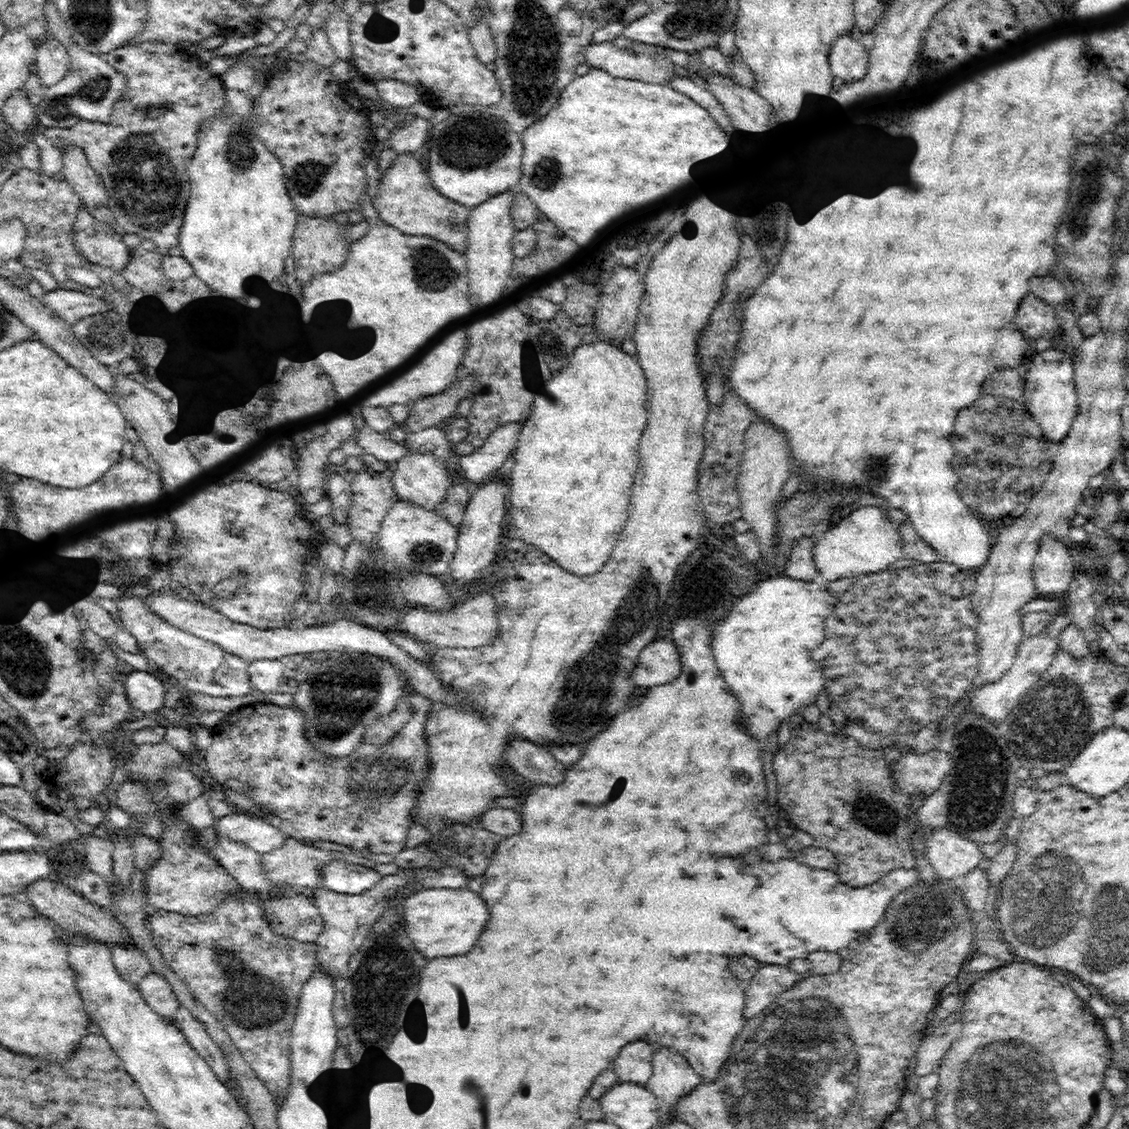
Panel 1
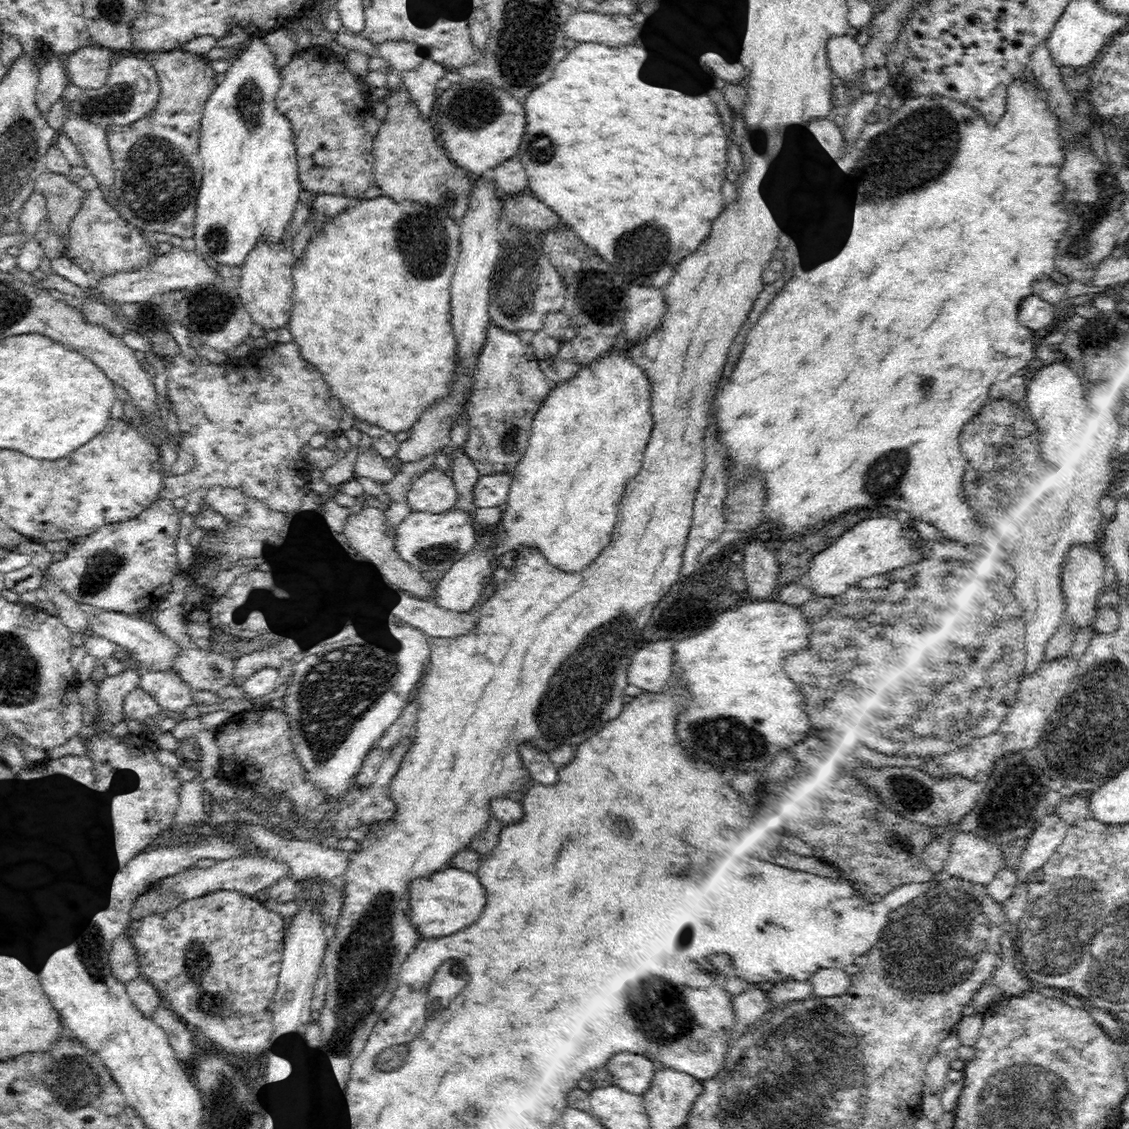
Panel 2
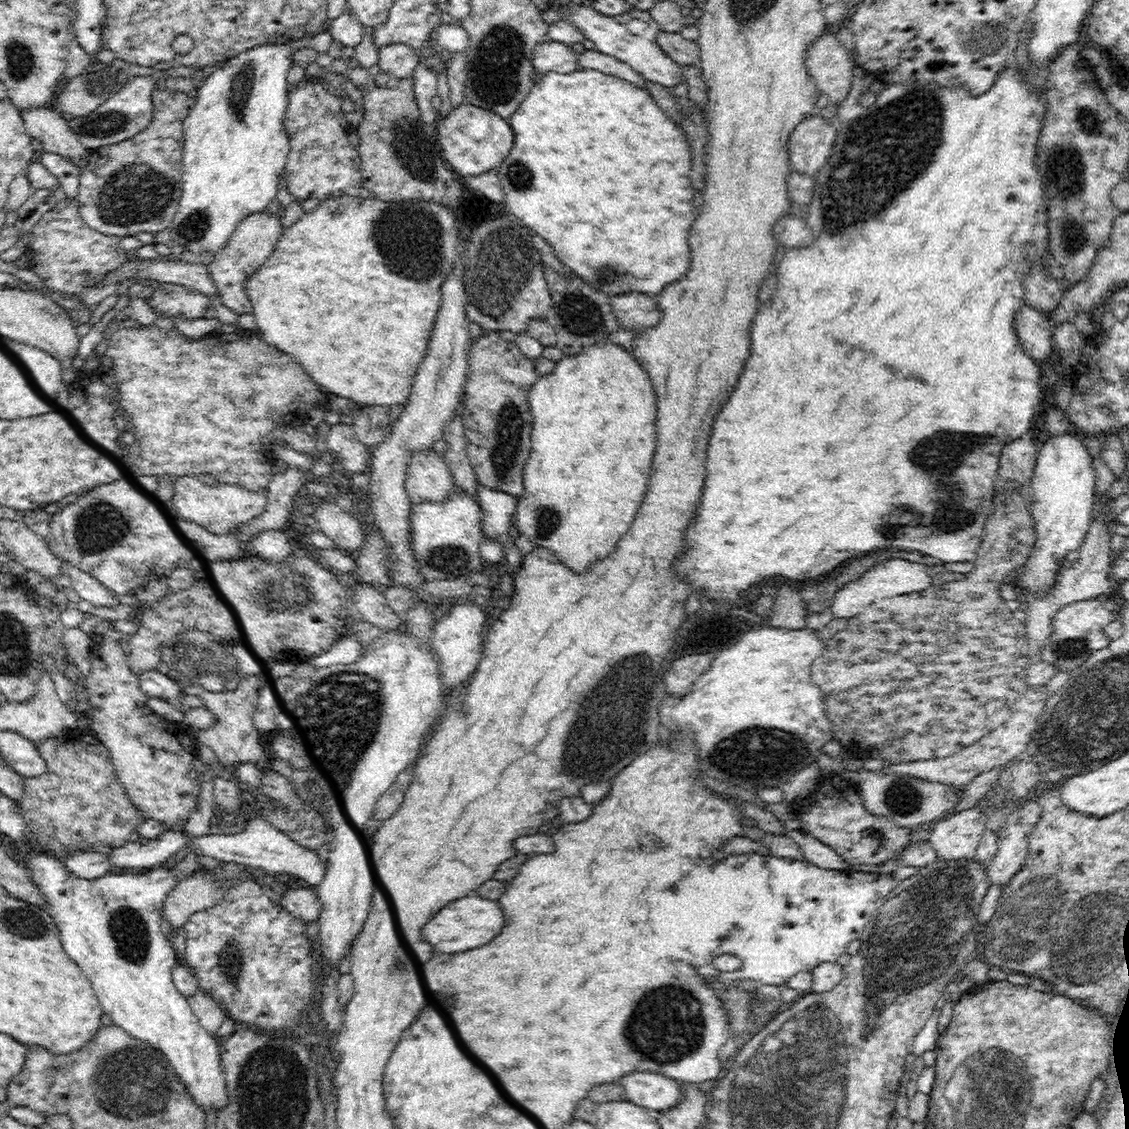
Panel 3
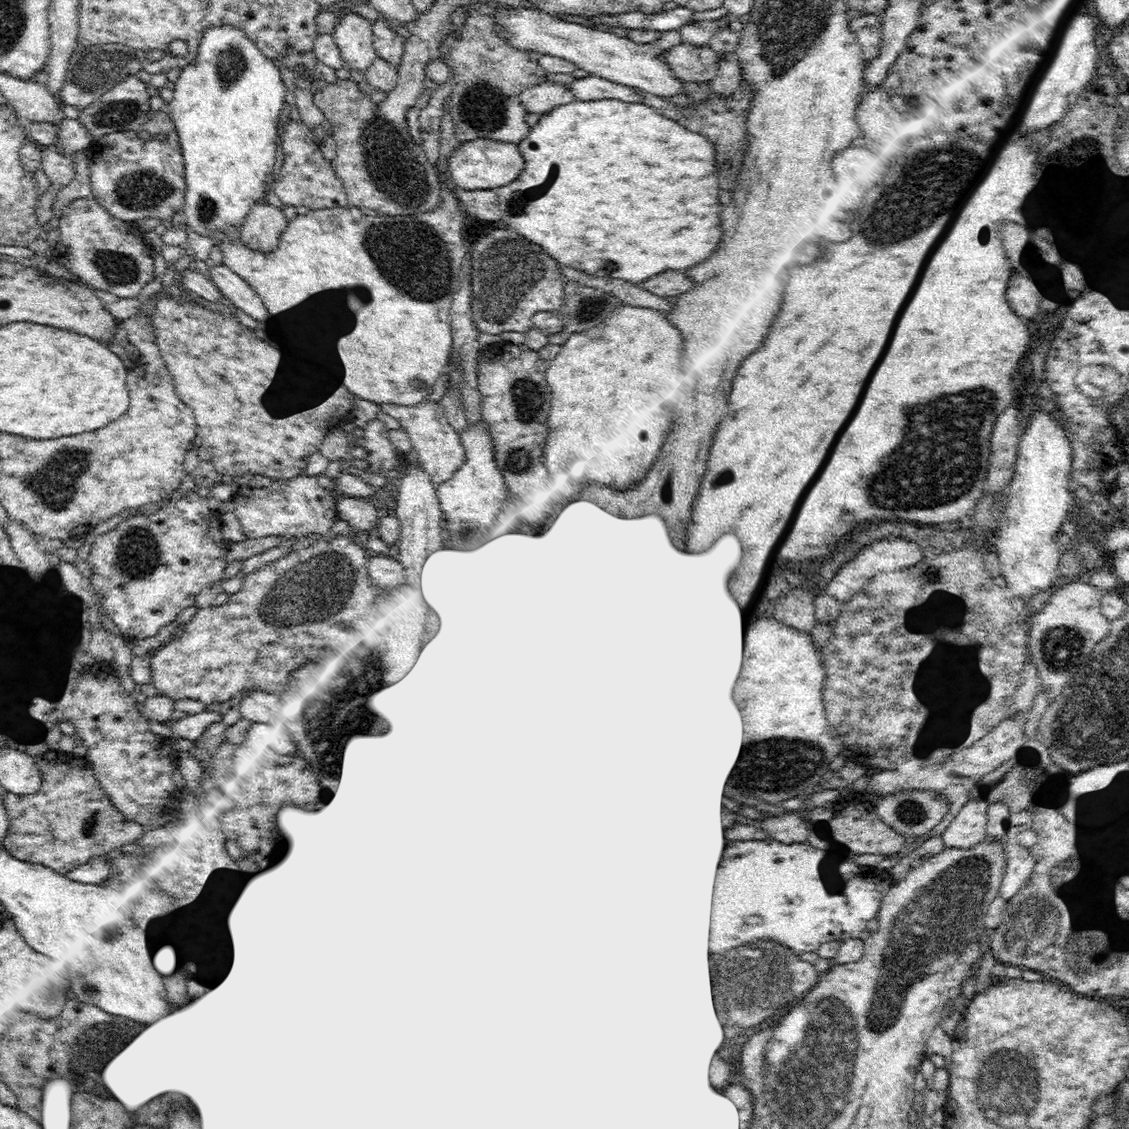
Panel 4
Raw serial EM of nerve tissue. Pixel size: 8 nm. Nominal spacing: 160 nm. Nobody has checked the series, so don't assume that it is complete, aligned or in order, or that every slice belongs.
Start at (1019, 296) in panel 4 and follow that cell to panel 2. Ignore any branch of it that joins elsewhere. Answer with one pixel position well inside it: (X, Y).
(1036, 313)

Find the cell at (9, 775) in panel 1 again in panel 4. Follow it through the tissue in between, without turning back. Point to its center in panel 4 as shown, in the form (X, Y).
(16, 772)

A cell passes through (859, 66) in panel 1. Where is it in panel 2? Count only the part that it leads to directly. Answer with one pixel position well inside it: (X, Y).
(845, 55)

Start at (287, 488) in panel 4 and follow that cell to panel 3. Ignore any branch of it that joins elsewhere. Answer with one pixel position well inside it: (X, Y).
(216, 508)

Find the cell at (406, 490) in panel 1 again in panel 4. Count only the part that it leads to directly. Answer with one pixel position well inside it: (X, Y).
(438, 443)

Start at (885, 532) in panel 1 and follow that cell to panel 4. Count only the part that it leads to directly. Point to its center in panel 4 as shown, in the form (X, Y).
(893, 553)

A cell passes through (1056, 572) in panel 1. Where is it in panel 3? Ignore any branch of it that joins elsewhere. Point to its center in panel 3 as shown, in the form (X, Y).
(1079, 634)

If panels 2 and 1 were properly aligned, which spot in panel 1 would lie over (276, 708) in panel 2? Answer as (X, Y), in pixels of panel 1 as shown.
(277, 712)

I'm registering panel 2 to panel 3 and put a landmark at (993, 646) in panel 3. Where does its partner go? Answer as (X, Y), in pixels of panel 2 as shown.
(992, 627)

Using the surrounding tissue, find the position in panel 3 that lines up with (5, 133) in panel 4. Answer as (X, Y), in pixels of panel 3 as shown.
(10, 150)

